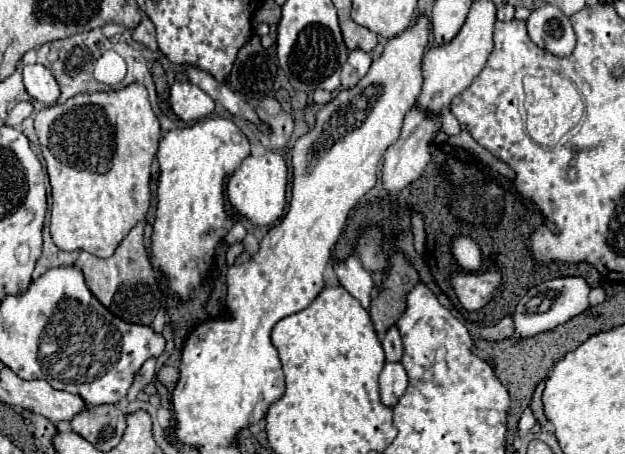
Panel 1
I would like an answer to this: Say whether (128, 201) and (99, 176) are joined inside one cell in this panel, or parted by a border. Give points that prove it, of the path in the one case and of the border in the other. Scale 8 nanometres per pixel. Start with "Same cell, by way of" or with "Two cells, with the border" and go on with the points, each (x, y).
Same cell, by way of (112, 188)

